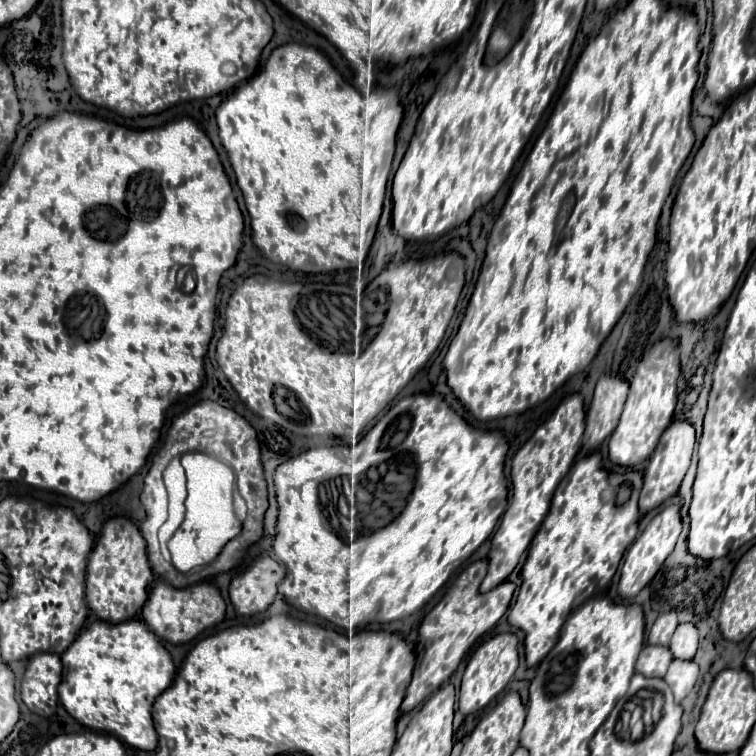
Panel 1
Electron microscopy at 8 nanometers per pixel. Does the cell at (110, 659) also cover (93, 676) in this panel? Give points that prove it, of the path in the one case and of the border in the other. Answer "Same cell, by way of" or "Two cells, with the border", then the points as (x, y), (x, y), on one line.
Same cell, by way of (102, 667)

